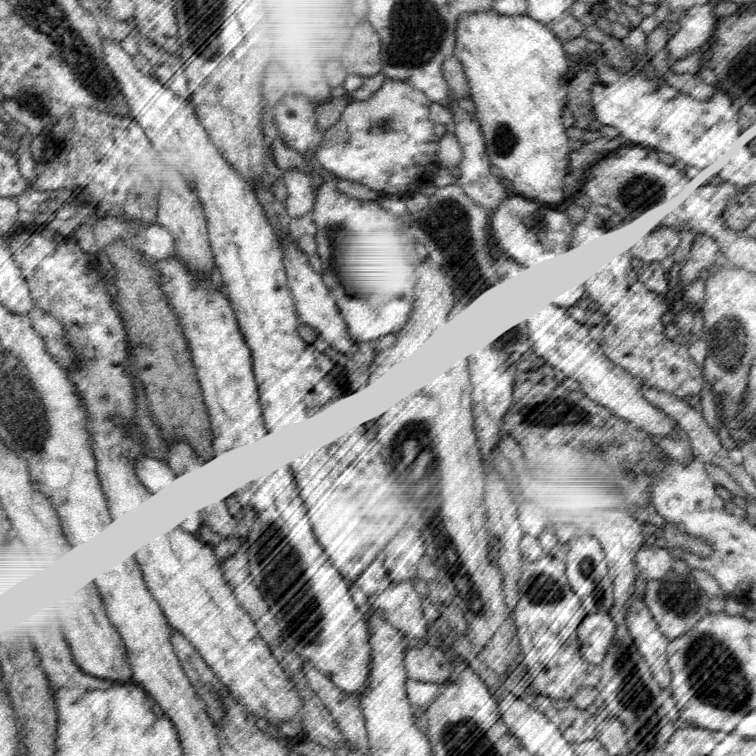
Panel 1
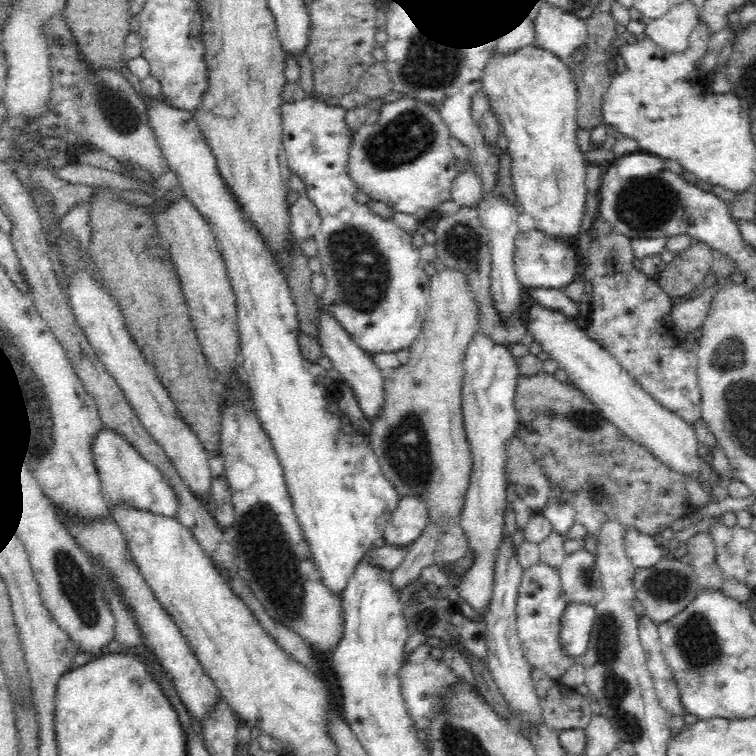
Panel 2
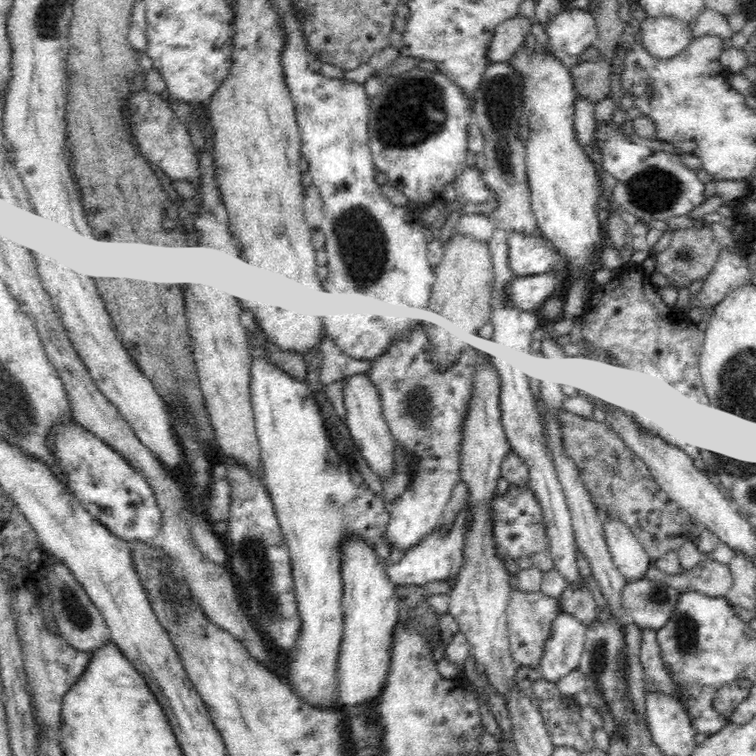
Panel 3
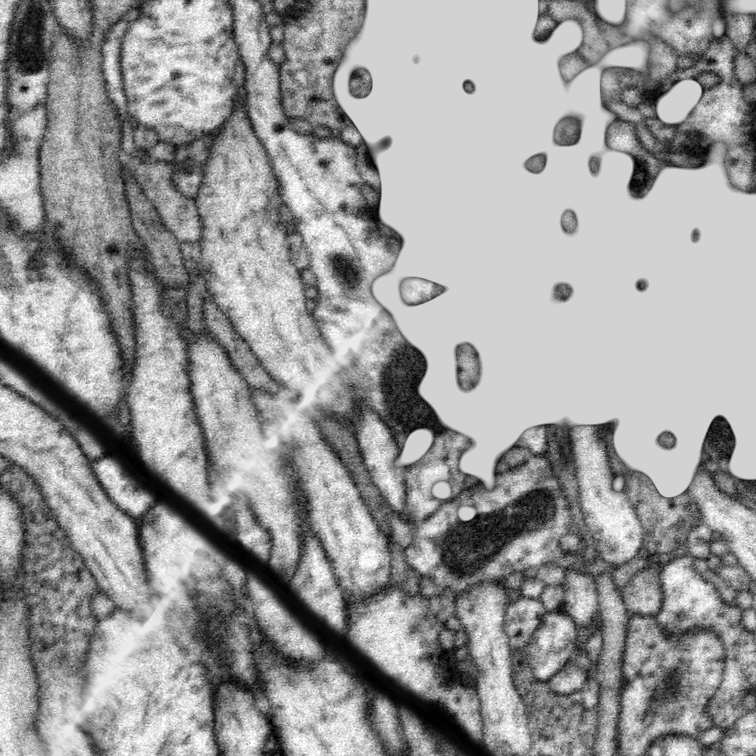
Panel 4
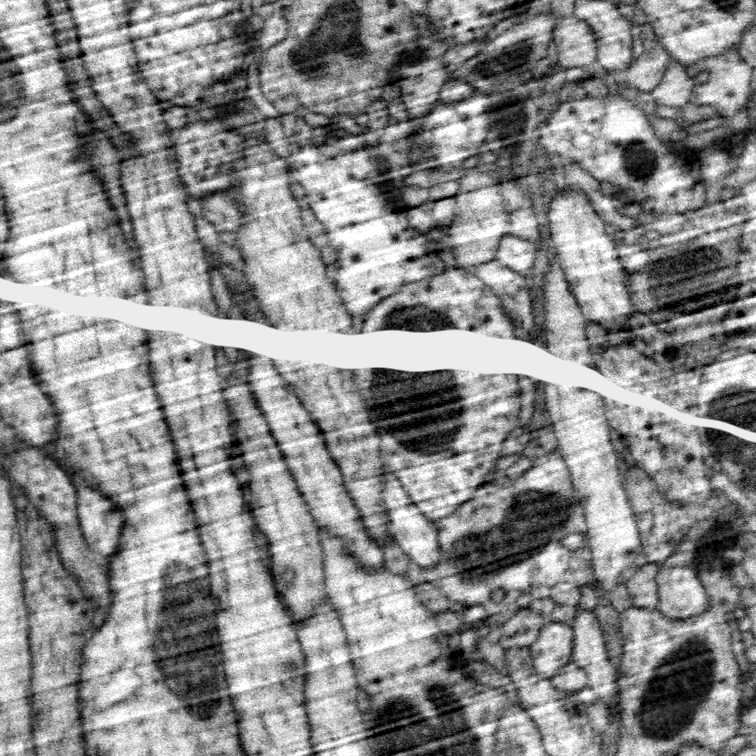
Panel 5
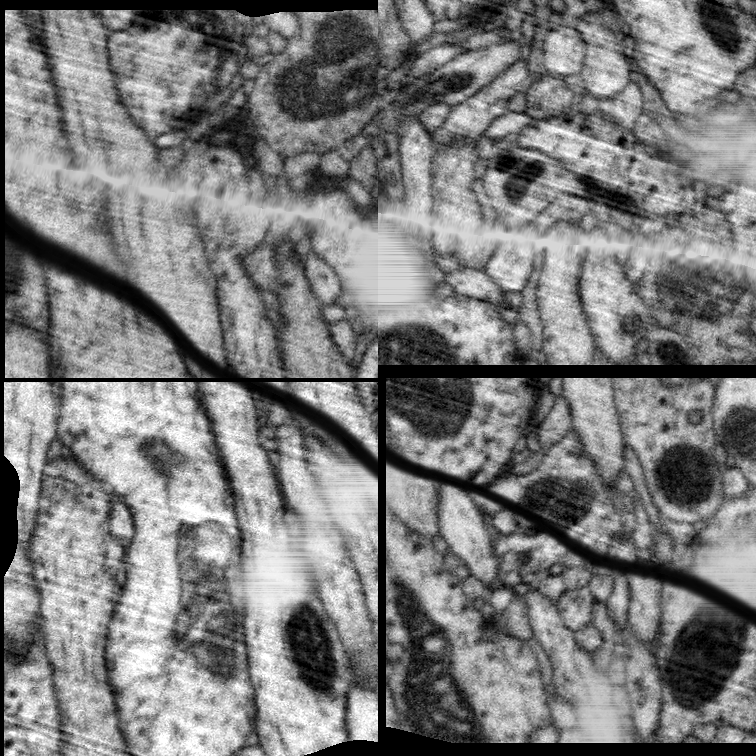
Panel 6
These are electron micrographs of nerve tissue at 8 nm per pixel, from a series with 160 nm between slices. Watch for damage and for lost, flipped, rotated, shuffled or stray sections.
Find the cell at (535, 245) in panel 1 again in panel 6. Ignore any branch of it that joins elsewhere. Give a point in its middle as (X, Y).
(511, 269)

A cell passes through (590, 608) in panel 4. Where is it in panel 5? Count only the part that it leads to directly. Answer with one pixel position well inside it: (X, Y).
(589, 653)

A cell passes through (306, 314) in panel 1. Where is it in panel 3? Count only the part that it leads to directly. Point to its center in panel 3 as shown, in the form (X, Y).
(370, 433)

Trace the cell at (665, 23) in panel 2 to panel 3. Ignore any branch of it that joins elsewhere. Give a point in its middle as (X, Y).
(662, 38)

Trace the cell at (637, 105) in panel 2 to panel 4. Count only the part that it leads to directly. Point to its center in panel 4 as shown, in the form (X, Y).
(728, 125)

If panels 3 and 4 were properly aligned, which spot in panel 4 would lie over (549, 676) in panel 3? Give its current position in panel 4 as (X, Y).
(542, 677)

